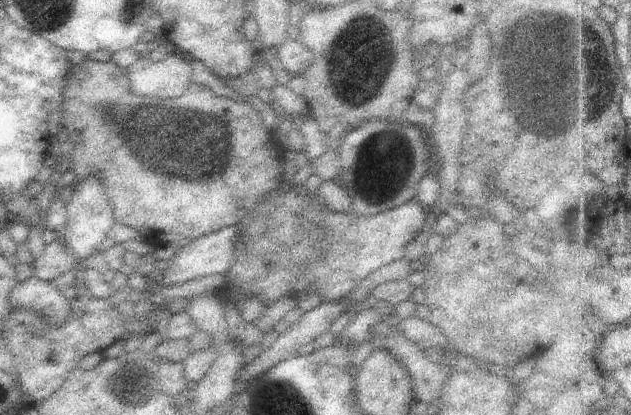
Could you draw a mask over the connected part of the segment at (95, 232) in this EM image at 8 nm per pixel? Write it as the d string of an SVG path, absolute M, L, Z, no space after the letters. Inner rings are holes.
M89 174L87 178L80 180L69 202L66 202L65 208L64 245L73 252L77 260L87 260L95 252L101 251L101 242L108 237L109 229L115 223L112 217L111 202L105 196L105 188L101 180L97 178L97 174Z

